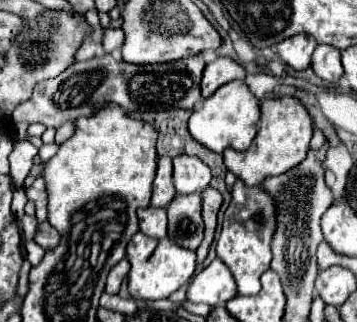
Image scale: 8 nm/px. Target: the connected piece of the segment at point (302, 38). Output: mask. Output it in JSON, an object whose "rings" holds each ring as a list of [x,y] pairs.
{"rings":[[[295,35],[277,45],[279,57],[295,71],[303,71],[311,65],[311,53],[317,47],[317,41],[311,35]]]}

